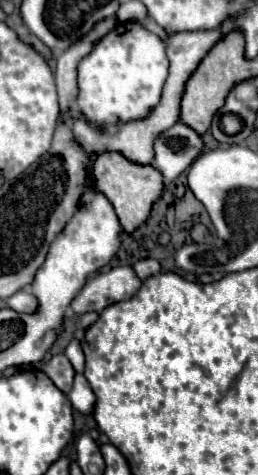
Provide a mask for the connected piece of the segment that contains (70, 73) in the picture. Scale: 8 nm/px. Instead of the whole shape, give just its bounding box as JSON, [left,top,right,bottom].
[56,17,118,113]

